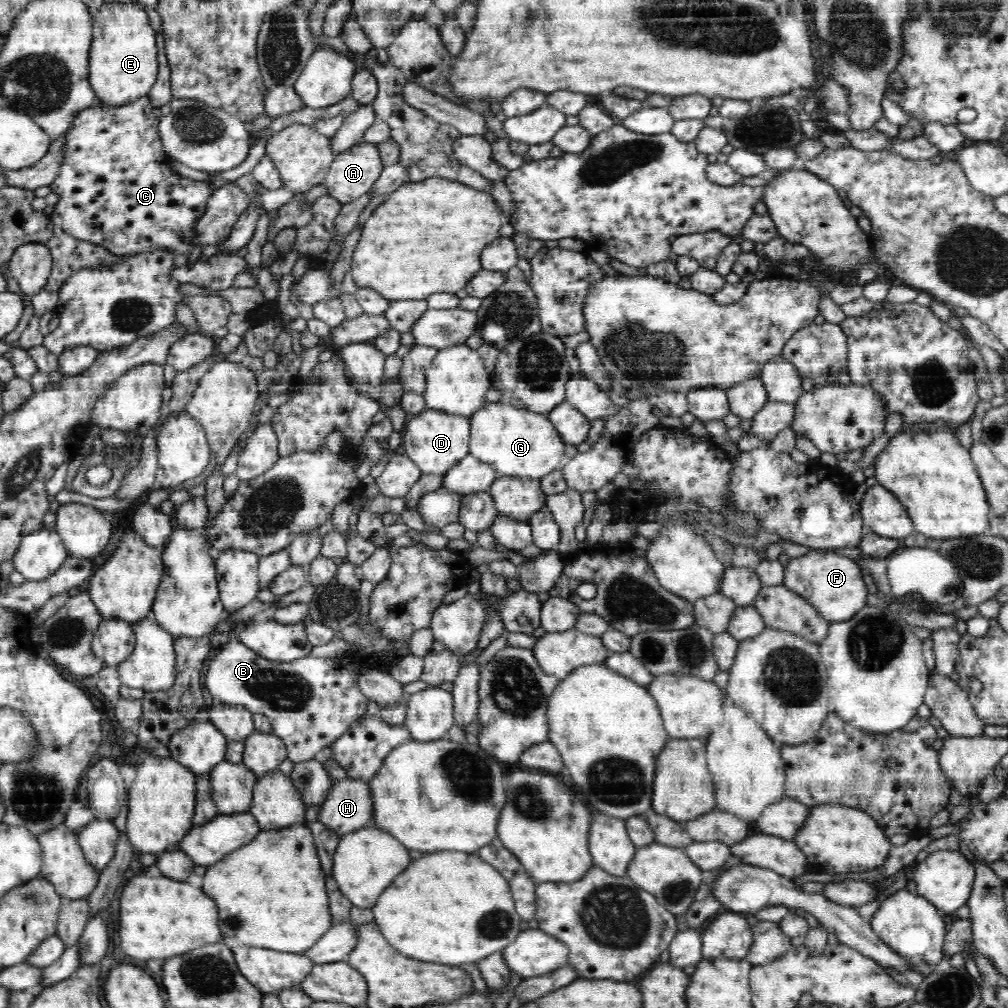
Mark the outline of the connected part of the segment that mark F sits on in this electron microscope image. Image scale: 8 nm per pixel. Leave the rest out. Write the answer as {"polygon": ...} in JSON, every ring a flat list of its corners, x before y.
{"polygon":[[812,550,800,557,790,558,784,566,783,585,811,602,830,623,850,620,867,605,868,589,860,567,855,560,832,551]]}

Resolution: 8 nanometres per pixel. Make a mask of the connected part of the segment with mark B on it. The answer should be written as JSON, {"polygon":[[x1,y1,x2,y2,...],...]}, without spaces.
{"polygon":[[372,622,365,627,352,623,341,631,348,650,336,654,336,658,308,655,290,662,273,661,260,656,243,642,228,642,210,661,204,680,206,692,226,705,236,705,268,718,272,733,287,746,287,758,294,763,310,760,366,716,369,698,358,687,364,673,378,670,391,674,406,654,426,657,432,652,435,640,431,628,422,628,409,635,401,647]]}

